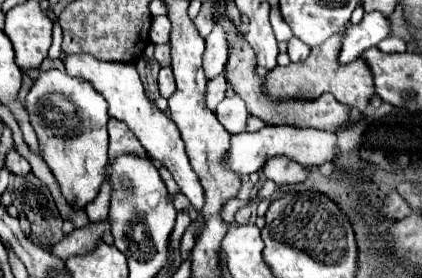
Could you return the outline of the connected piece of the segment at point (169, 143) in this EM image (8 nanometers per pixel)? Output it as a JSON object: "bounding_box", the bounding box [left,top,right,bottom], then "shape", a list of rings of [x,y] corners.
{"bounding_box":[66,55,204,212],"shape":[[[68,55],[66,57],[66,73],[70,77],[78,77],[88,81],[108,103],[108,113],[110,117],[126,123],[130,127],[130,131],[138,137],[138,141],[142,143],[142,147],[146,149],[146,153],[160,161],[176,179],[176,183],[180,185],[182,193],[191,202],[192,206],[200,212],[204,206],[204,190],[200,185],[198,175],[194,173],[194,169],[190,167],[190,159],[186,155],[186,147],[184,141],[180,139],[178,127],[176,123],[162,111],[158,111],[152,101],[144,95],[144,87],[140,81],[140,75],[136,71],[134,63],[114,63],[114,61],[98,61],[92,55]]]}

